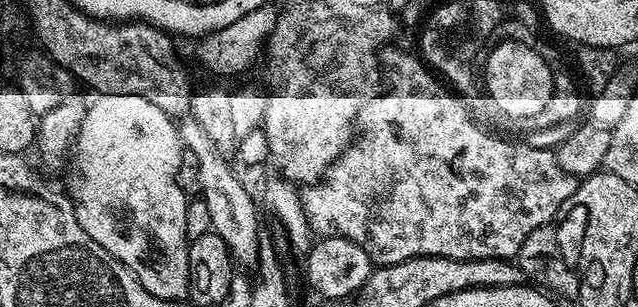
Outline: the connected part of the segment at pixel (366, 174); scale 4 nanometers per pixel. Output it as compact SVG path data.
M385 46L379 52L382 75L386 80L387 90L371 99L361 109L358 134L348 144L346 150L336 158L331 167L324 172L323 179L318 183L305 186L300 191L300 203L304 206L308 226L320 237L343 235L346 239L353 239L355 243L362 245L362 249L366 249L366 253L376 265L401 263L419 255L437 255L447 259L512 259L518 253L518 249L522 249L522 241L526 241L526 237L530 237L530 233L534 233L534 229L549 226L553 222L552 218L559 213L560 206L571 200L572 194L575 193L578 186L577 176L566 173L562 169L562 165L558 165L555 150L532 148L526 141L511 143L508 139L499 139L498 136L483 131L468 116L463 98L453 94L415 54L412 56L410 52L399 51L398 48L392 46Z

